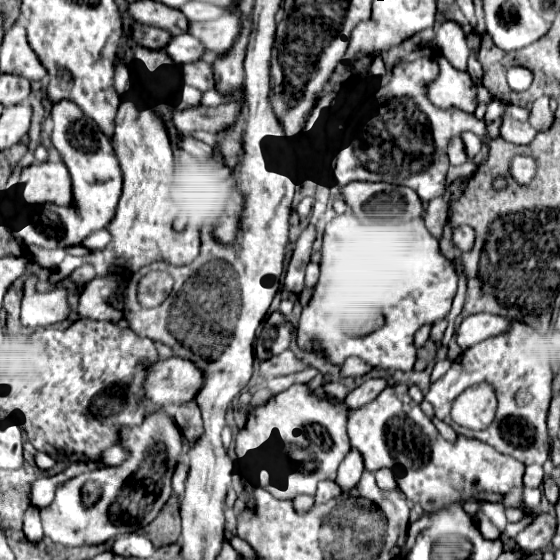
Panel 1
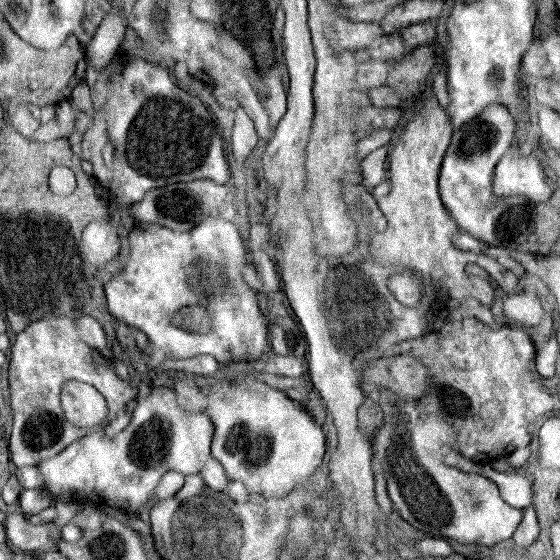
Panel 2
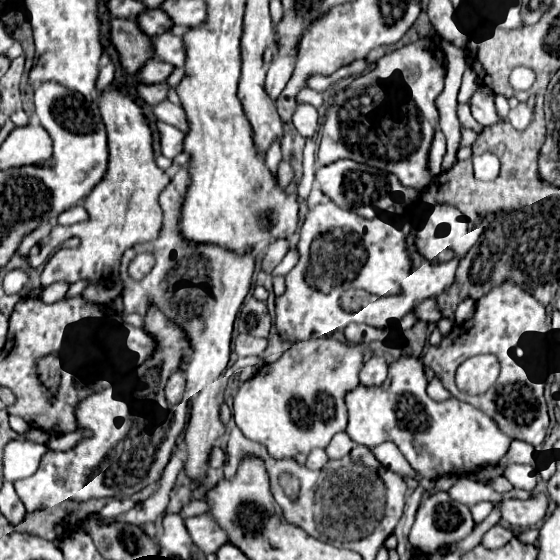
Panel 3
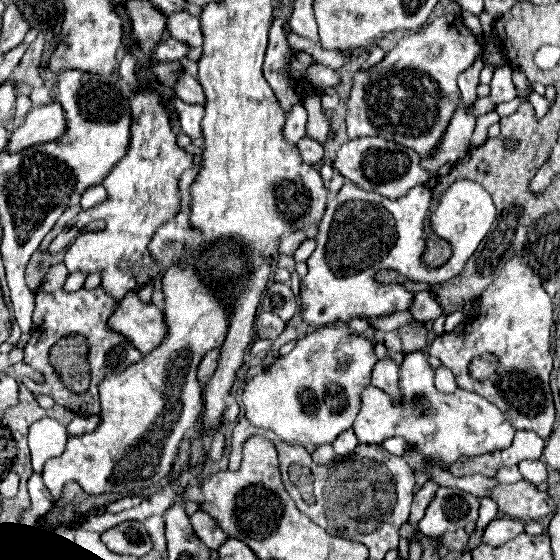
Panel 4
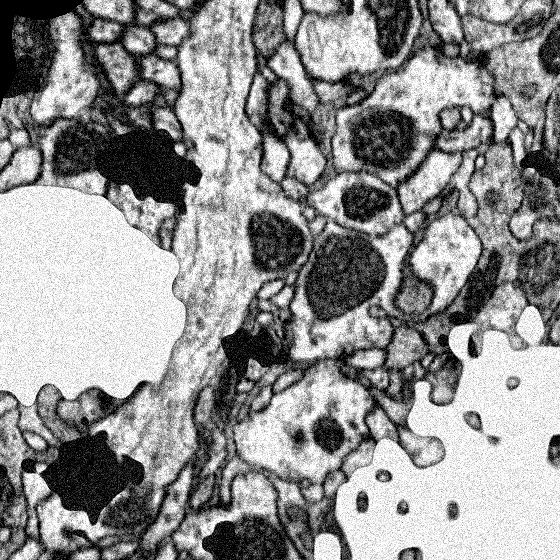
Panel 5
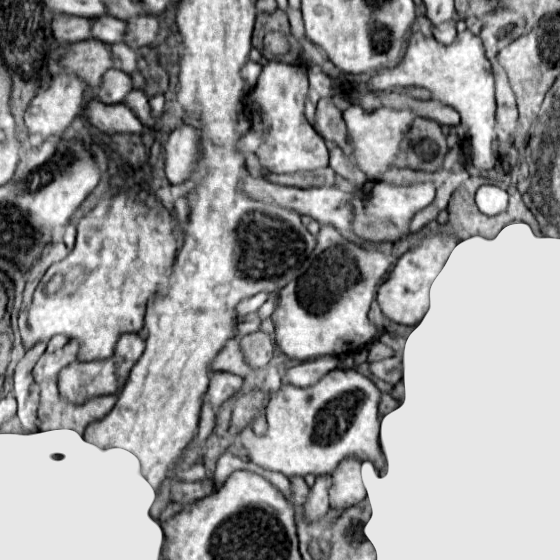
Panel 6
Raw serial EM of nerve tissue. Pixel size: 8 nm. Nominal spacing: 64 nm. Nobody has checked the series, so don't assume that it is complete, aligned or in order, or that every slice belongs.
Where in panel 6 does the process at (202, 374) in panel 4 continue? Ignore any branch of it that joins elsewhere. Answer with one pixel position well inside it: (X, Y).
(223, 385)

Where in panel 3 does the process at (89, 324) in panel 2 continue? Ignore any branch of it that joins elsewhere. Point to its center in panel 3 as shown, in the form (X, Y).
(466, 310)

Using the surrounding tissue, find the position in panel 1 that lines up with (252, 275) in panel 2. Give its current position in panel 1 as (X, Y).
(307, 275)

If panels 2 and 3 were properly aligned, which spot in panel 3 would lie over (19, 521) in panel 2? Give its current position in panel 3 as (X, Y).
(537, 496)

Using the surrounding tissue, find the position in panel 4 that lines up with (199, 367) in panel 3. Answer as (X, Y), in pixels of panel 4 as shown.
(227, 347)

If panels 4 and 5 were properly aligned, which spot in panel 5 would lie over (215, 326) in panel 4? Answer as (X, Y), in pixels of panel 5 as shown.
(205, 368)

